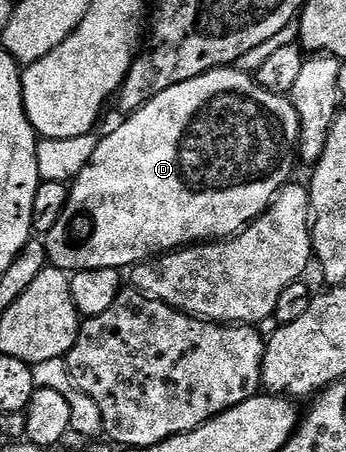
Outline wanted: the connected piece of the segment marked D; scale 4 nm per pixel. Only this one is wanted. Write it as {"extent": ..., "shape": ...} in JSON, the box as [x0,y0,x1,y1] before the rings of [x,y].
{"extent":[45,67,301,271],"shape":[[[227,67],[225,69],[213,69],[204,75],[196,75],[196,79],[188,79],[184,83],[176,83],[176,87],[168,87],[168,91],[160,91],[160,95],[156,95],[148,103],[144,103],[144,107],[140,107],[136,112],[129,114],[106,138],[98,141],[96,151],[92,155],[92,159],[84,167],[84,171],[80,171],[80,175],[75,177],[69,186],[70,194],[68,195],[68,203],[64,207],[64,215],[60,215],[60,219],[56,222],[56,227],[52,227],[52,231],[45,234],[46,256],[49,264],[56,269],[65,269],[67,271],[77,271],[80,269],[117,269],[119,271],[129,270],[138,264],[139,261],[148,261],[151,257],[161,257],[163,253],[171,253],[174,249],[185,249],[188,245],[197,245],[208,241],[221,241],[227,237],[234,237],[239,231],[245,229],[254,220],[264,212],[274,201],[275,195],[286,185],[291,184],[294,173],[294,160],[299,160],[298,140],[301,135],[301,121],[298,118],[296,107],[293,105],[289,96],[281,93],[273,93],[268,91],[259,83],[257,76],[240,71],[236,67]]]}

